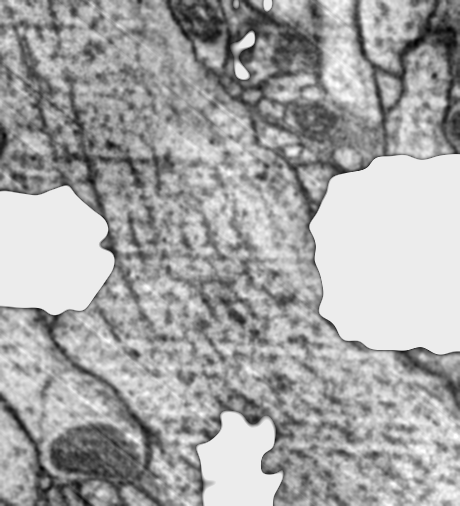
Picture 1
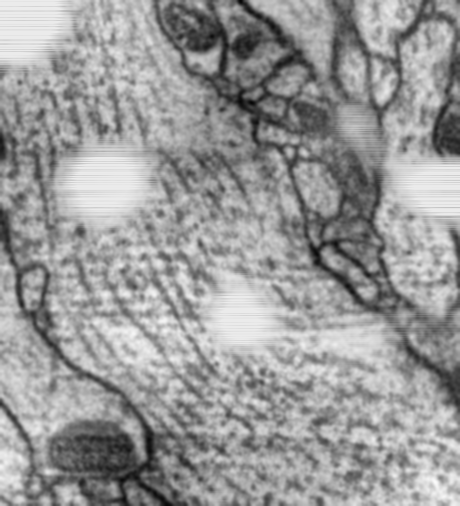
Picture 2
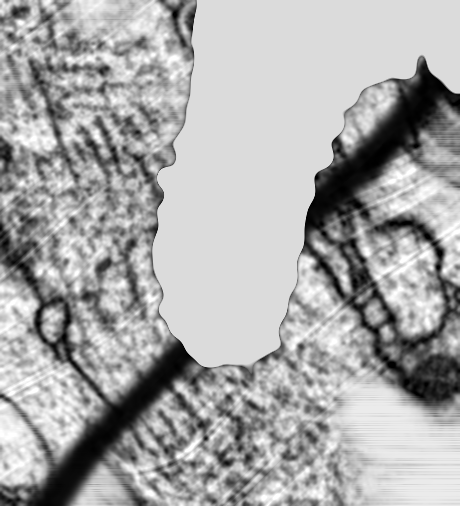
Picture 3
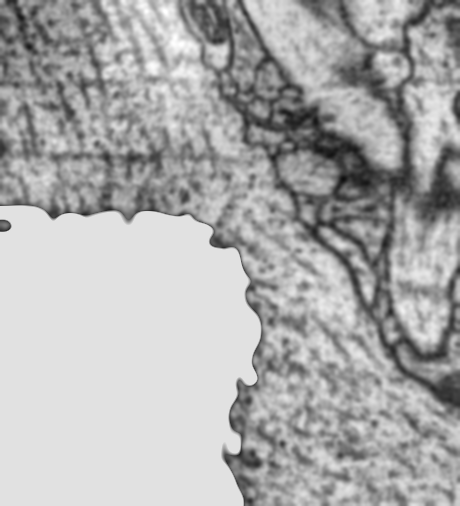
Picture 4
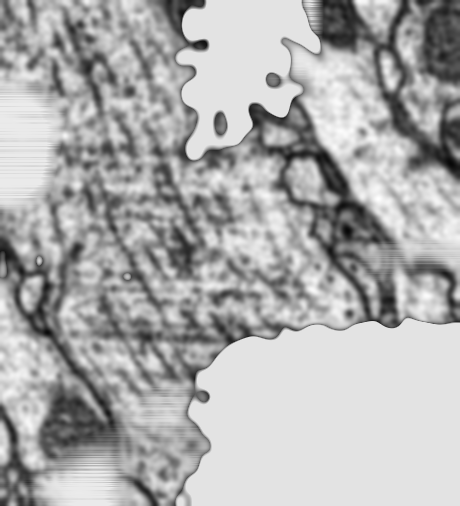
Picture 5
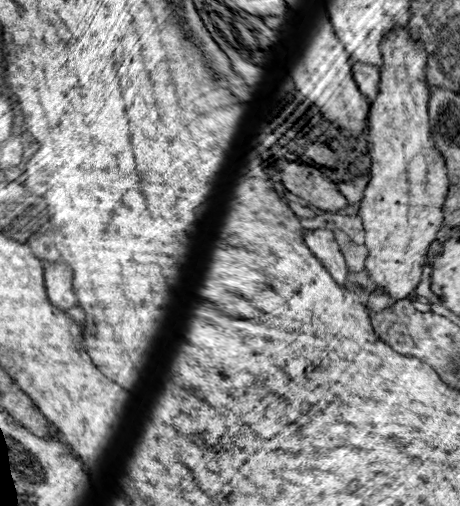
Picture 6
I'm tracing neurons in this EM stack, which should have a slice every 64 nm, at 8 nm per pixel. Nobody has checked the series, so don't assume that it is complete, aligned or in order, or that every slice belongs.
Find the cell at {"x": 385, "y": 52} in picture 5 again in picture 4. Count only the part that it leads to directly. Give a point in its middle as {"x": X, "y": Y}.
{"x": 392, "y": 69}

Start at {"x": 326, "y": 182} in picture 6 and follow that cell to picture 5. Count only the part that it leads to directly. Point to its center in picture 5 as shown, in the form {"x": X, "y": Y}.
{"x": 306, "y": 182}

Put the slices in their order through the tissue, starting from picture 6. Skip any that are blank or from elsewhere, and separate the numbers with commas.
6, 1, 2, 4, 3, 5

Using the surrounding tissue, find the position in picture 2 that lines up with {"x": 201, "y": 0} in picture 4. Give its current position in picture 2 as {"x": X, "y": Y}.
{"x": 181, "y": 12}

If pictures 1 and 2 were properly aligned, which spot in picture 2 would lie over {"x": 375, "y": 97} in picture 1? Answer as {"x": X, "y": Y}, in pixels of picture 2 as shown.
{"x": 373, "y": 97}

